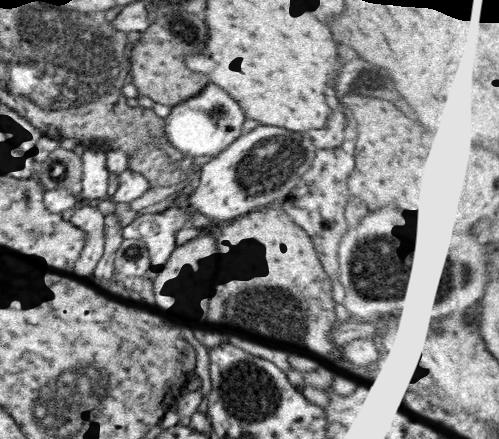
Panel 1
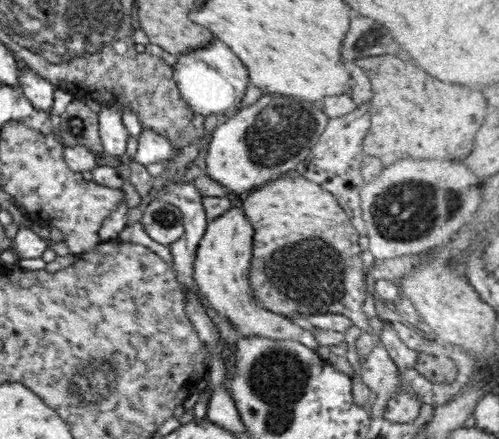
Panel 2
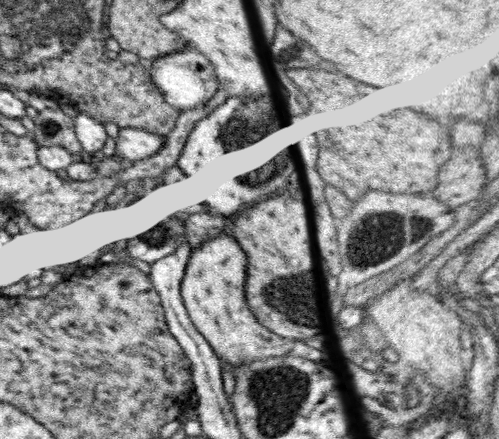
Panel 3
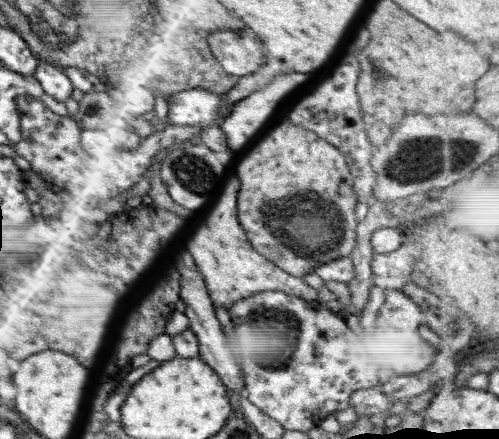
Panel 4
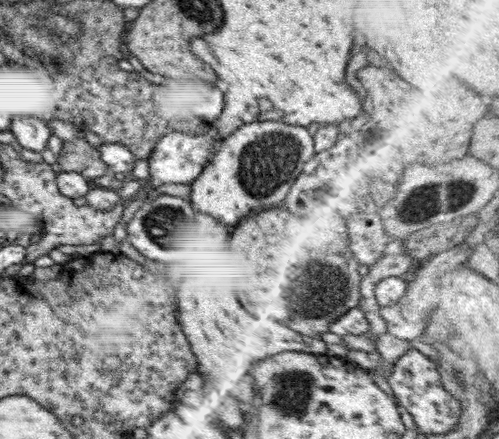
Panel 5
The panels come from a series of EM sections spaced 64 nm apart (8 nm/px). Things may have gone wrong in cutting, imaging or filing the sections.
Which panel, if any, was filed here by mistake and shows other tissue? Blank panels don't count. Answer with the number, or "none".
none

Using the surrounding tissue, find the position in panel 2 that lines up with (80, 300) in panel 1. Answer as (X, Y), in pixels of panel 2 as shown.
(100, 284)

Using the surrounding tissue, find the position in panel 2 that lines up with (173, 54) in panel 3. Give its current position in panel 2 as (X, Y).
(201, 56)

